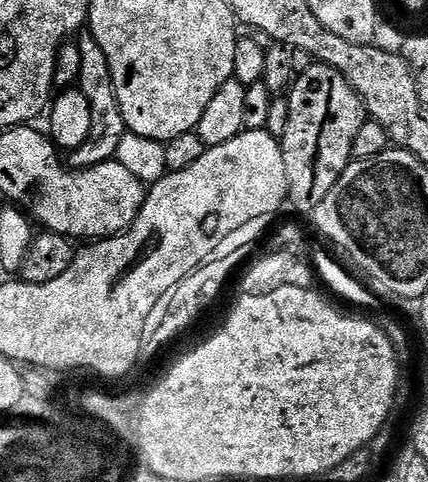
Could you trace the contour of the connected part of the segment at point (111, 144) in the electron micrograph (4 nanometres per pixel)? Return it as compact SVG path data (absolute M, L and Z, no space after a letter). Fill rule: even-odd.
M90 31L80 32L77 44L81 51L81 75L77 88L85 95L85 99L89 99L89 111L93 111L93 124L89 131L89 139L85 139L81 147L70 150L69 165L72 170L88 169L112 160L117 147L121 147L121 139L129 132L121 115L121 107L117 103L117 91L113 87L113 75L109 71L109 59L105 59L105 51L101 51L97 39Z

